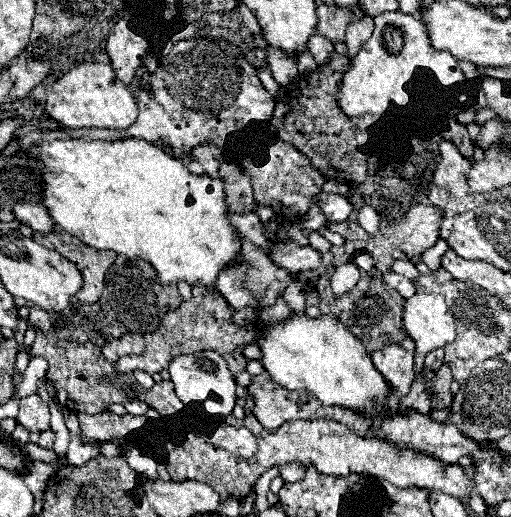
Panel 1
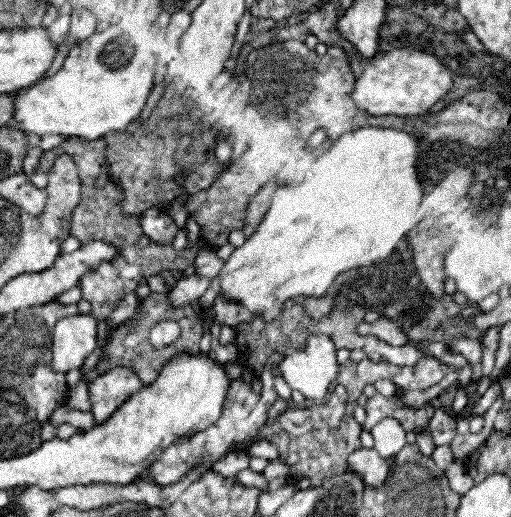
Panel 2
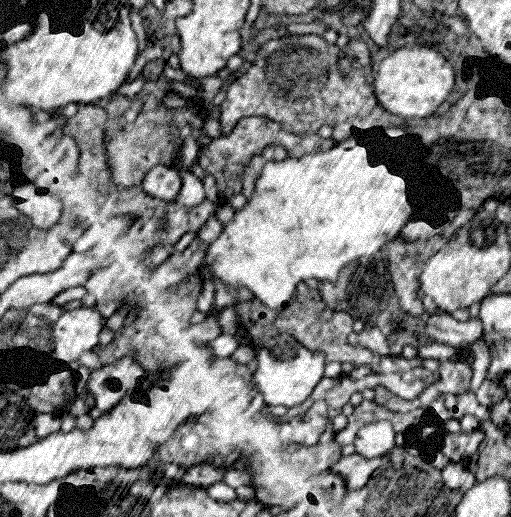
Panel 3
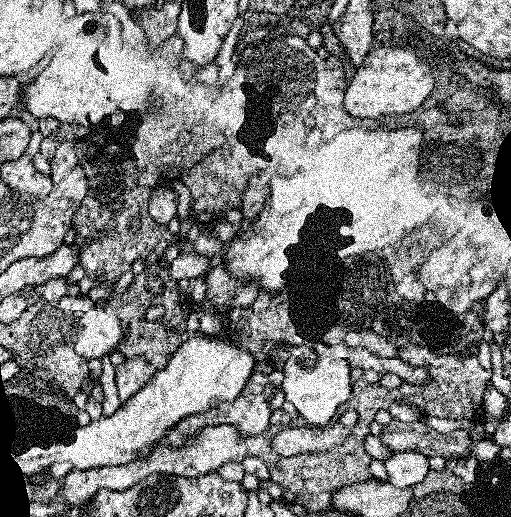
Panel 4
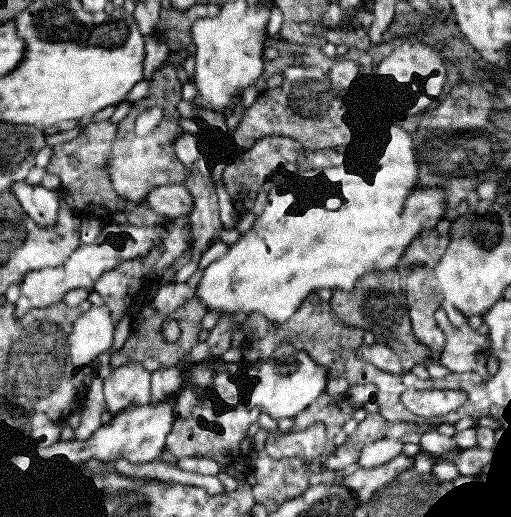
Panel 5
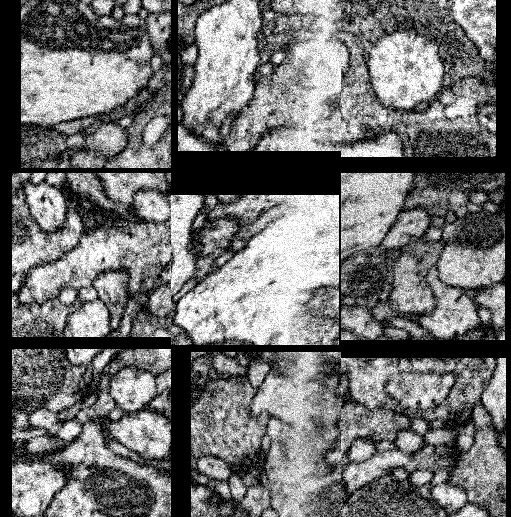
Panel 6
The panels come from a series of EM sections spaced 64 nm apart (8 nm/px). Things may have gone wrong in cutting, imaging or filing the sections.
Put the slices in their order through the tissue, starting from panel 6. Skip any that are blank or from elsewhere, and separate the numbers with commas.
6, 5, 3, 2, 4, 1

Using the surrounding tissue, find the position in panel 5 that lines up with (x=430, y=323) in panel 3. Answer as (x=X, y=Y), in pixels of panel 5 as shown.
(x=452, y=350)

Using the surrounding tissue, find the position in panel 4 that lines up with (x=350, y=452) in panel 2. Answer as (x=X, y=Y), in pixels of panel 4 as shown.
(x=353, y=481)

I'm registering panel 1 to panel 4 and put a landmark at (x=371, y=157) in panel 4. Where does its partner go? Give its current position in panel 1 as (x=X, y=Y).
(x=107, y=165)

